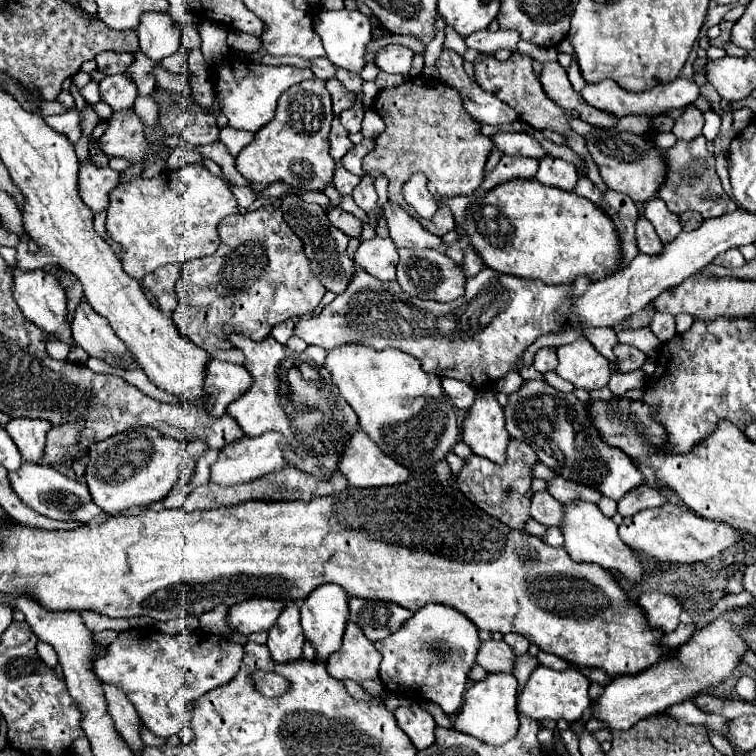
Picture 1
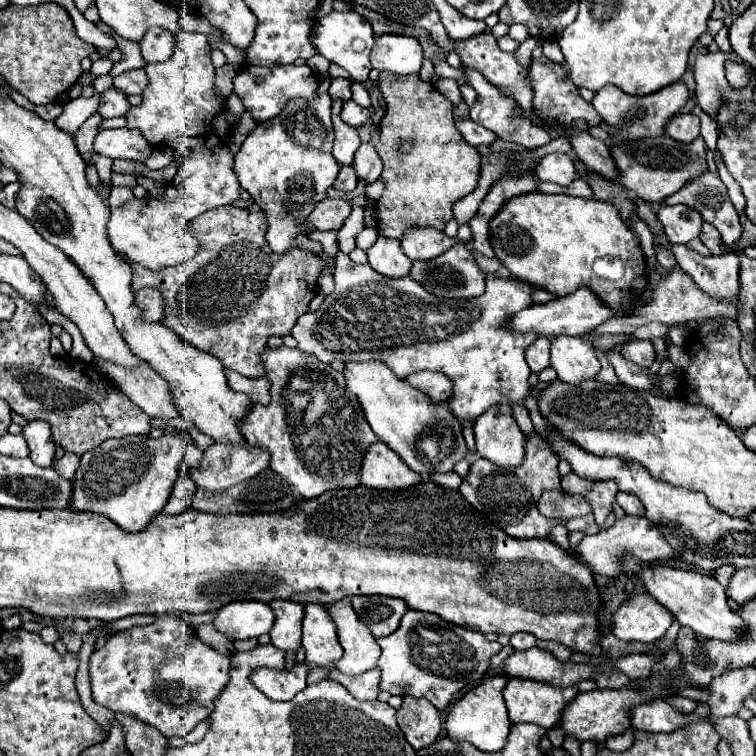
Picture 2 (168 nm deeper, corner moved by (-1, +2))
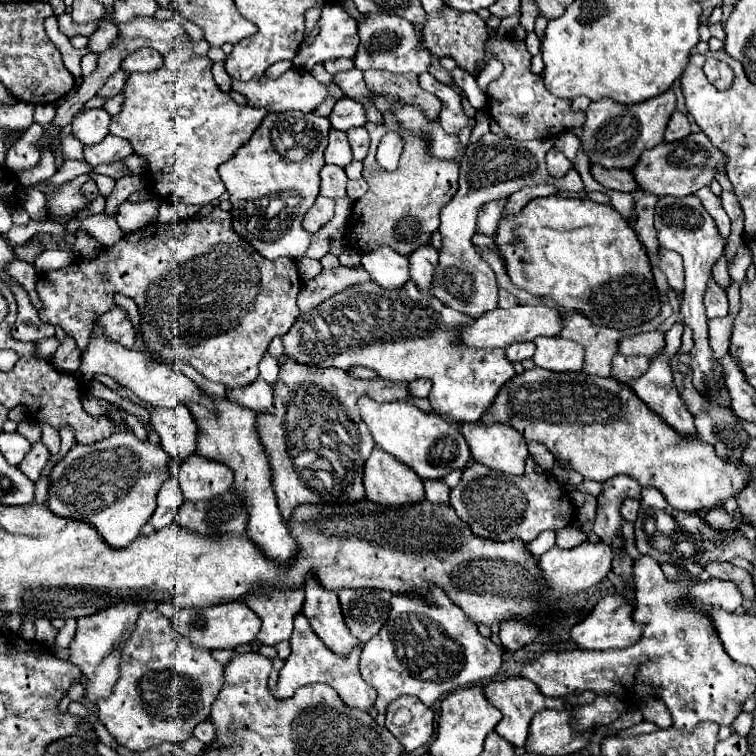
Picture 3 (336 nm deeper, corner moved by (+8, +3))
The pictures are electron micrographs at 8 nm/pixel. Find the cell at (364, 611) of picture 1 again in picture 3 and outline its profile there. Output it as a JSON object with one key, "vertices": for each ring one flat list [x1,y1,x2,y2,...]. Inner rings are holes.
{"vertices":[[341,588,339,602,349,632,361,642,369,642,389,618,391,592,377,588]]}

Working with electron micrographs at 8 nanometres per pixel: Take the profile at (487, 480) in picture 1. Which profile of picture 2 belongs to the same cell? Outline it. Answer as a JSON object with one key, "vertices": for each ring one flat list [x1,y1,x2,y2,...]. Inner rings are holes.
{"vertices":[[536,433,526,437,526,455,520,467,502,469,490,463,488,459,476,459,470,465,468,475,460,485,460,493,464,499,480,509,488,519,498,523,508,535,518,539,544,539,550,529,560,523,558,519,546,519,536,509,536,501,544,489,560,489,560,473,558,473,558,459,548,449,544,439]]}

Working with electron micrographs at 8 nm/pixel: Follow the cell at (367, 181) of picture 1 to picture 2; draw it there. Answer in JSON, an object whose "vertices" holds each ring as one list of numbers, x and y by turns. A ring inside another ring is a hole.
{"vertices":[[362,143,358,147,352,167,356,169,356,175,358,175,358,179,364,181,364,185,372,185,380,177,382,161,372,143]]}

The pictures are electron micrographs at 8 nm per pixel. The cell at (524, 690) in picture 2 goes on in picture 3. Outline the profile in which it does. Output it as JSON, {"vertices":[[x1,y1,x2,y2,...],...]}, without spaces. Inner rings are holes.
{"vertices":[[507,678,503,682,489,682,485,686,485,696,487,696,489,704,493,704,503,714,501,722,495,726,495,732,499,736,503,736,505,740,509,740,513,746,523,746,525,744,531,716,535,716,541,710,565,710,565,700,543,696,537,690,537,686,527,678]]}

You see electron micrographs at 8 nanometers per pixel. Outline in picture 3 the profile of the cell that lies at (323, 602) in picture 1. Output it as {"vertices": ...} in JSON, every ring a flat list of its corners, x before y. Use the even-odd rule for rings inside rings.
{"vertices":[[303,614,295,616,295,628,293,628,289,644,291,644,291,654,285,660,285,666,279,672,279,682,277,682,277,688,273,690,275,698,279,698,279,700,291,698,297,688,307,686,307,684,315,684,315,682,323,682,323,684,331,686,347,706,353,706,361,712,369,712,369,708,373,706,373,702,377,698,375,688,369,686,367,682,363,682,363,678,359,676,359,666,357,664,345,664,343,656,331,652,315,636,315,632,311,630,311,626,307,624,307,618]]}

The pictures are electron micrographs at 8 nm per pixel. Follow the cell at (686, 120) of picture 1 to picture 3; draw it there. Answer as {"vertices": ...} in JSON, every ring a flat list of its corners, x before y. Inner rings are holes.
{"vertices":[[675,110,667,124,667,130,665,130,665,142,675,142,689,134,691,134,691,122,689,122,687,114,681,114]]}

